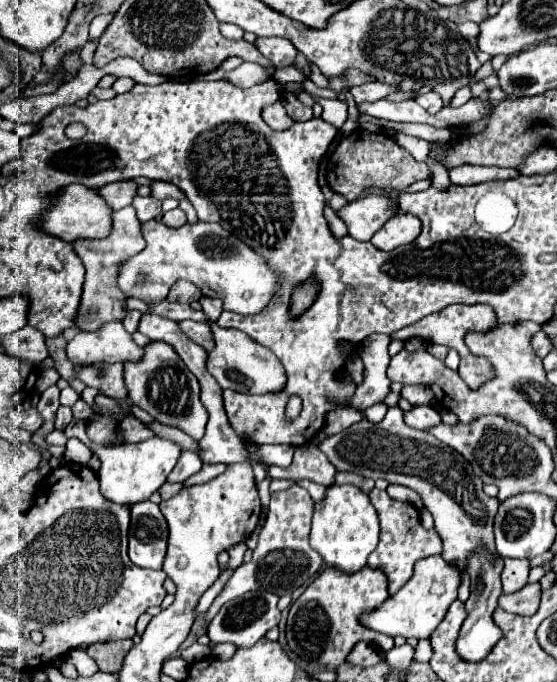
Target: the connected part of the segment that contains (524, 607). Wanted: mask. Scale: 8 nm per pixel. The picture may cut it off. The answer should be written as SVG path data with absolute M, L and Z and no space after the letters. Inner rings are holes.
M529 583L516 594L501 594L498 606L512 614L536 614L540 606L540 583Z

